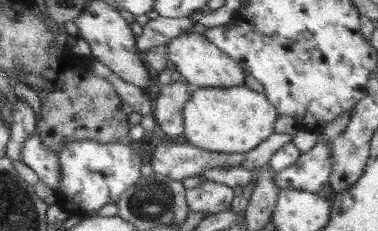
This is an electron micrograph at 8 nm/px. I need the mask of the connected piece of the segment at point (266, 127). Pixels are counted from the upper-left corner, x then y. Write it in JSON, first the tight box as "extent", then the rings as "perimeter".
{"extent":[184,85,280,153],"perimeter":[[[246,85],[233,87],[194,86],[192,97],[184,107],[186,133],[184,141],[219,153],[247,153],[276,133],[280,112],[266,93]]]}

